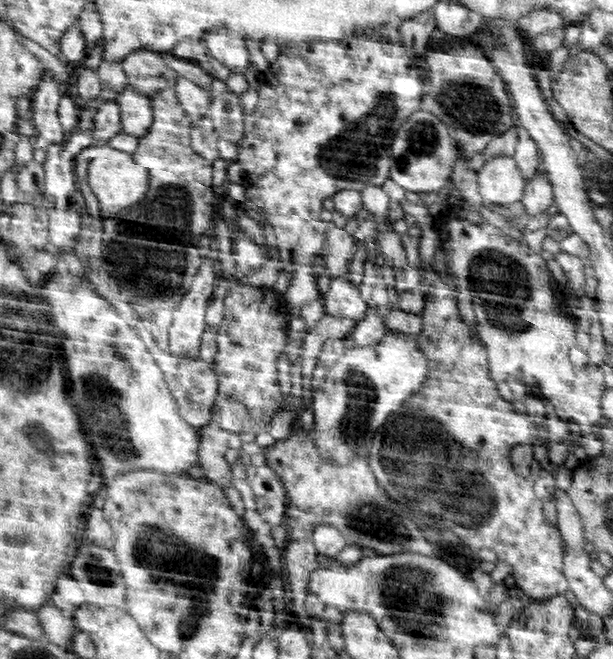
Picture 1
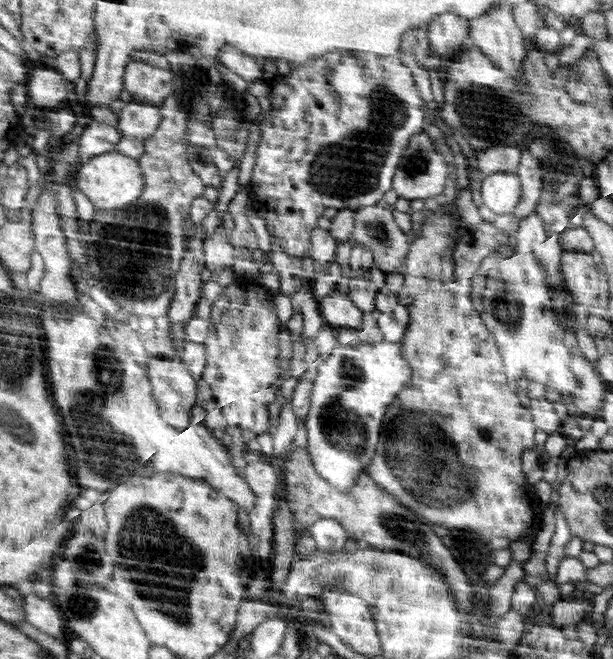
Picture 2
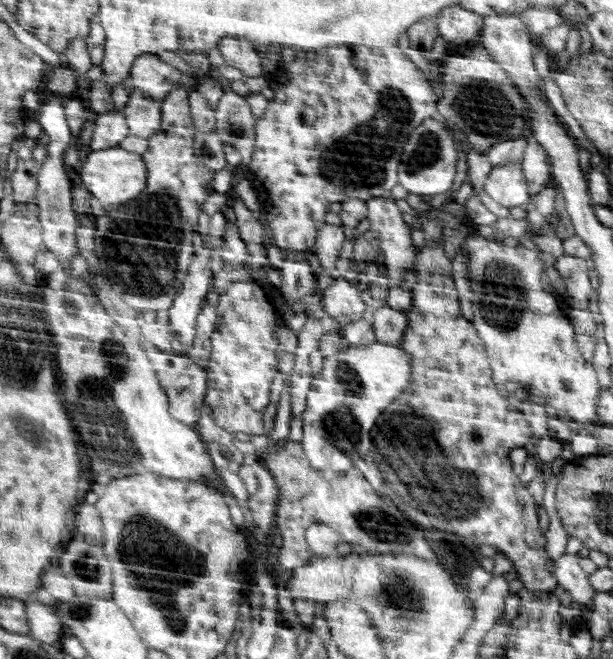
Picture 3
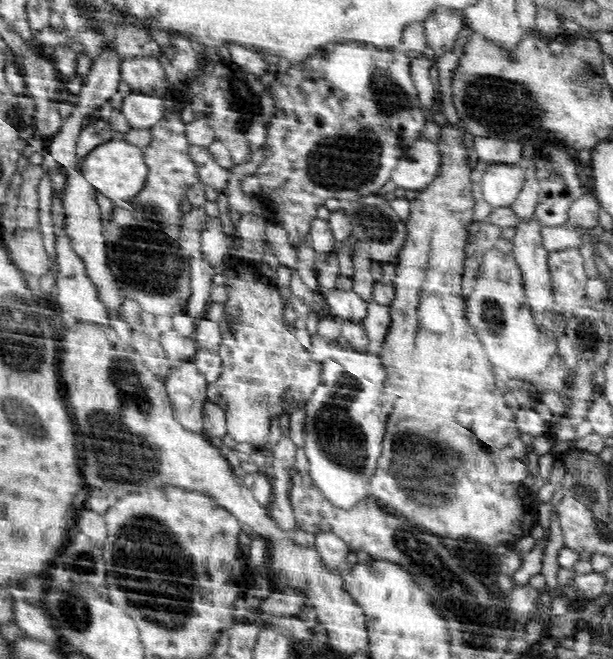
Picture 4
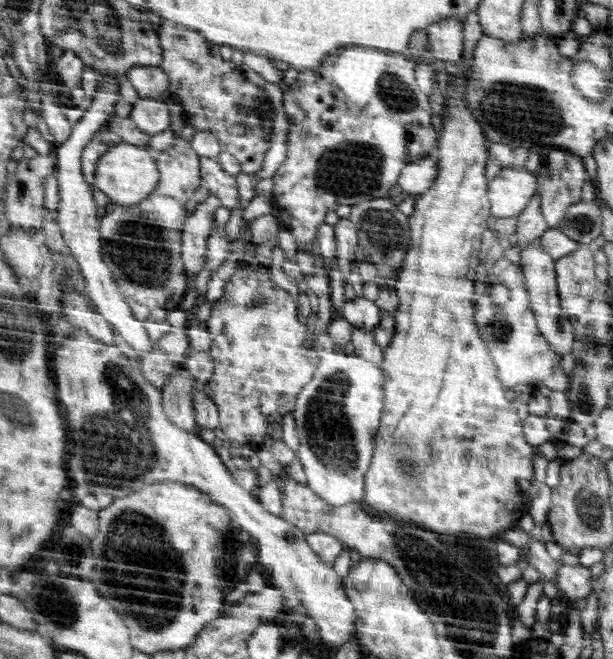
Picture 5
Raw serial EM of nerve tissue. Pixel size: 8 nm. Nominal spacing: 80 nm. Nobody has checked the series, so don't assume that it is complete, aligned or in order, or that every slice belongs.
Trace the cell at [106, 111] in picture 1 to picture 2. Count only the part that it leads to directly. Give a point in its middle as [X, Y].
[96, 139]

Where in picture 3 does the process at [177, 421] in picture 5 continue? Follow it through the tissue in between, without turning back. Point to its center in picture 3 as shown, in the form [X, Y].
[186, 383]

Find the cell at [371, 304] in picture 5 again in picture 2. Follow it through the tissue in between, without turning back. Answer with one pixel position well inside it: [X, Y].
[338, 312]

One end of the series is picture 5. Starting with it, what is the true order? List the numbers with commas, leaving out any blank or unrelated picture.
5, 4, 2, 3, 1

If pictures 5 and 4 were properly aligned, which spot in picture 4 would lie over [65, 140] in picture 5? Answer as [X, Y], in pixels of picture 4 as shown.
[57, 135]

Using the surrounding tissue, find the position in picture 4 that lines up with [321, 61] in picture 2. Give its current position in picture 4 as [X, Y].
[320, 51]

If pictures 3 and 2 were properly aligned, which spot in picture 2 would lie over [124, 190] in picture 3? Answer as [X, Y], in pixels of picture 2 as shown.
[117, 195]

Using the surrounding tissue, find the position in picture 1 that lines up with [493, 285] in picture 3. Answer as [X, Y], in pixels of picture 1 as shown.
[487, 283]

